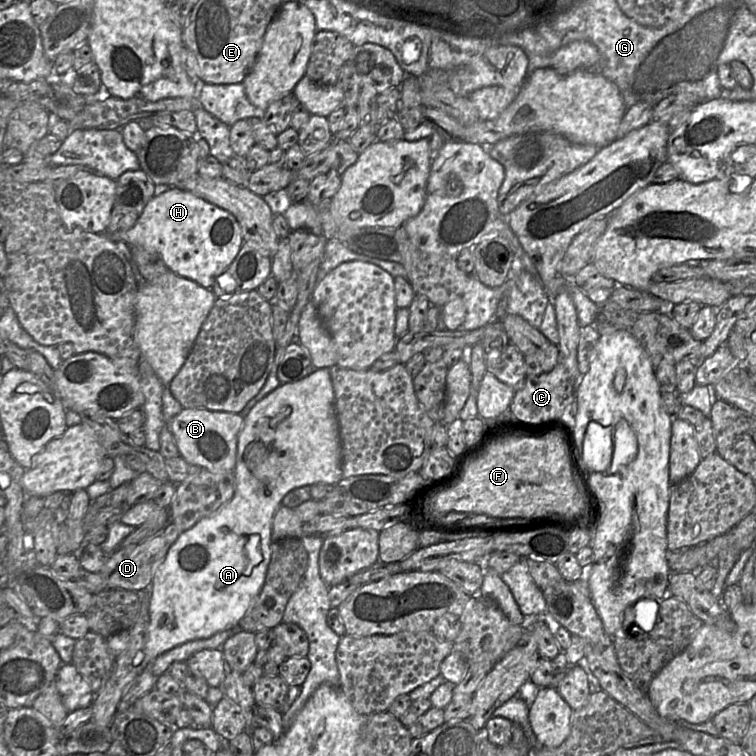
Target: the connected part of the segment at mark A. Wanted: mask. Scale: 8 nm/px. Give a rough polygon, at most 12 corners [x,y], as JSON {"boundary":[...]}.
{"boundary":[[329,368],[281,384],[238,436],[232,499],[154,573],[149,665],[237,627],[273,517],[343,479]]}

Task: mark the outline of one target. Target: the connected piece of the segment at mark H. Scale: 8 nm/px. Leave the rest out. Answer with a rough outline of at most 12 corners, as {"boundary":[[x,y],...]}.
{"boundary":[[158,189],[118,237],[207,289],[244,244],[234,215]]}

